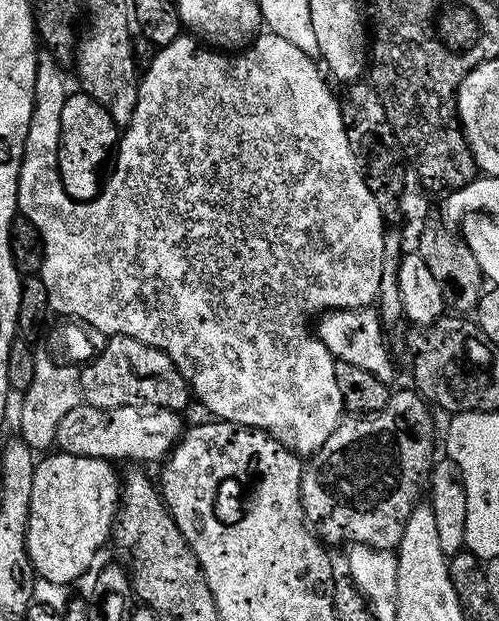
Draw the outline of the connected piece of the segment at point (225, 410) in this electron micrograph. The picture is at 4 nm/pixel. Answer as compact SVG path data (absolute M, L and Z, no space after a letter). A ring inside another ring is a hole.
M181 34L181 35L178 35L178 37L177 37L177 39L175 39L175 40L173 40L173 41L171 41L171 42L170 42L170 44L167 44L167 45L164 45L164 46L161 46L161 47L158 47L158 48L157 48L157 49L156 49L156 52L157 52L157 57L155 57L155 58L154 58L154 60L153 60L153 61L151 61L151 62L150 62L150 64L149 64L149 69L147 69L147 70L146 70L146 72L145 72L145 69L144 69L144 72L143 72L143 75L142 75L142 76L141 76L141 77L140 77L140 80L139 80L139 83L138 83L138 86L137 86L137 101L136 101L136 102L135 102L135 110L134 110L134 112L133 112L133 113L132 113L132 114L131 114L131 118L130 118L130 122L129 122L129 124L126 124L126 125L125 125L125 126L124 126L124 128L123 128L123 131L122 131L122 132L121 132L121 133L120 133L120 136L119 136L119 143L118 143L118 144L117 144L117 145L116 145L116 148L115 148L115 159L114 159L114 160L113 160L113 161L112 161L112 164L111 164L111 166L113 166L113 167L114 167L114 168L115 168L115 169L117 169L117 176L107 176L107 179L106 179L106 180L105 180L105 181L104 181L104 184L103 184L103 187L102 187L102 189L101 189L101 191L100 191L100 192L98 192L98 193L97 193L97 197L96 197L96 198L94 198L94 199L93 199L93 200L91 200L91 201L88 201L88 202L78 202L78 201L75 201L75 200L73 200L73 199L71 199L71 198L70 198L70 196L67 196L67 195L66 195L66 194L65 194L65 191L64 191L64 190L63 190L63 186L62 186L62 185L61 185L61 175L60 175L60 174L58 174L58 173L57 173L57 144L58 144L58 143L59 143L59 142L60 142L60 140L61 140L61 119L62 119L62 118L63 118L63 102L64 102L64 101L65 101L65 97L66 97L66 95L67 95L67 89L65 89L65 80L64 80L64 78L63 78L63 77L61 77L61 72L60 72L60 70L59 70L59 69L57 69L57 67L59 67L59 64L58 64L58 61L57 61L57 60L56 60L56 59L53 59L53 58L48 58L48 59L49 59L49 60L45 60L45 58L41 58L41 59L38 59L38 62L37 62L37 77L36 77L36 78L35 78L35 86L34 86L34 87L33 87L33 113L32 113L32 114L31 114L31 122L30 122L30 123L29 123L29 129L28 129L28 130L27 130L27 138L26 138L26 139L25 139L25 153L24 153L24 154L23 154L23 156L22 156L22 158L21 158L21 169L20 169L20 170L19 170L19 178L18 178L18 179L17 179L17 206L18 206L18 209L19 209L19 212L20 212L20 215L23 215L23 216L26 216L26 218L28 218L28 220L29 220L29 221L30 221L30 222L31 222L31 223L33 223L33 224L34 224L34 226L36 226L36 228L37 228L37 233L39 233L39 235L40 235L40 236L41 236L41 245L43 245L43 246L44 246L44 248L45 248L45 262L44 262L44 264L42 264L42 266L41 266L41 271L40 271L40 273L39 273L39 280L40 280L40 283L41 283L41 284L42 284L42 285L43 285L43 286L44 286L44 288L45 288L45 289L46 289L46 290L47 290L47 298L48 298L48 299L49 299L49 307L50 307L50 309L52 309L52 311L53 311L53 312L54 312L54 313L55 313L55 312L56 312L56 311L57 311L57 312L58 312L58 314L59 314L59 315L61 315L61 316L71 316L71 317L67 317L67 318L72 318L72 319L73 319L73 320L74 320L74 321L77 321L77 322L80 322L80 323L81 323L81 324L82 324L82 325L85 325L85 326L86 326L86 325L89 325L89 326L91 326L91 327L94 327L94 328L96 328L96 329L97 329L97 330L101 330L101 331L103 331L103 332L105 332L105 333L106 333L106 335L107 335L107 336L108 336L108 337L110 337L110 336L130 336L130 337L131 337L131 338L135 338L135 339L136 339L136 340L138 340L138 341L139 341L139 342L143 342L143 343L144 343L144 344L146 344L146 345L147 345L147 346L151 346L151 347L152 347L152 348L158 348L158 349L159 349L159 350L161 350L161 351L163 351L163 352L165 352L165 353L166 353L166 354L168 354L168 355L169 355L169 357L170 357L170 358L171 358L171 362L173 362L173 363L174 363L174 364L175 364L175 366L176 366L176 367L177 367L177 369L178 369L178 370L179 370L179 374L183 374L183 378L184 378L184 379L185 379L185 381L186 381L186 382L187 382L187 383L188 383L188 384L189 384L189 390L190 390L190 393L192 393L192 395L193 395L193 396L194 396L194 397L195 397L195 400L196 400L196 403L197 403L197 400L198 400L198 402L199 402L199 403L201 403L201 404L202 404L202 406L203 406L203 407L205 407L205 408L206 408L206 410L207 410L207 411L209 411L209 412L210 412L210 414L211 414L211 415L213 415L213 416L210 416L210 417L213 417L213 418L216 418L216 419L217 419L217 420L218 420L218 421L221 421L221 422L224 422L224 423L227 423L227 424L241 424L241 425L243 425L243 427L245 427L245 428L262 428L262 429L263 429L263 430L264 430L264 431L265 431L265 432L270 432L270 434L272 434L272 436L273 436L273 437L274 437L274 438L276 438L276 439L277 439L277 440L278 440L278 441L280 441L280 443L281 443L281 444L285 444L285 445L286 445L286 446L287 446L287 447L288 447L288 448L292 448L292 449L293 449L293 451L294 451L294 452L295 452L295 453L296 453L296 454L297 454L297 456L298 456L298 457L301 457L301 458L309 458L309 457L312 457L312 455L313 455L313 453L314 453L314 452L317 452L317 451L318 451L318 450L319 450L319 446L323 446L323 442L327 442L327 438L331 438L331 434L332 434L332 433L333 433L333 431L334 431L334 430L335 430L335 426L336 426L336 425L337 425L337 424L340 424L340 423L341 423L341 421L342 421L342 419L343 419L343 409L344 409L344 406L345 406L345 403L344 403L344 402L343 402L343 398L342 398L342 397L341 397L341 395L340 395L340 394L339 394L339 382L335 382L335 360L334 360L334 358L333 358L333 356L332 356L332 354L330 354L330 352L329 352L329 351L328 351L328 350L327 350L327 346L323 346L323 342L322 342L322 341L321 341L321 340L318 340L318 339L317 339L317 337L316 337L316 335L314 335L314 333L313 333L313 332L312 332L312 331L311 331L311 328L310 328L310 325L309 325L309 328L308 328L308 326L307 326L307 325L305 325L305 323L307 323L307 322L308 322L308 320L309 320L309 316L313 316L313 315L314 315L314 316L313 316L313 317L316 317L316 316L317 316L317 315L318 315L318 314L324 314L324 313L327 313L327 312L331 312L331 311L334 311L334 310L348 310L348 309L351 309L351 308L368 308L368 307L370 307L370 305L372 305L372 304L373 304L373 303L374 303L374 301L376 301L376 298L377 298L377 291L378 291L378 290L379 290L379 286L380 286L380 285L381 285L381 274L382 274L382 271L383 271L383 265L381 265L381 262L382 262L382 261L383 261L383 262L384 262L384 260L385 260L385 259L386 259L386 254L385 254L385 237L386 237L386 234L387 234L387 232L386 232L386 229L385 229L385 230L383 230L383 228L382 228L382 226L381 226L381 219L383 219L383 213L382 213L382 210L381 210L381 207L380 207L380 206L379 206L379 202L378 202L378 201L377 201L377 200L376 200L376 198L375 198L375 197L374 197L374 196L373 196L373 195L372 195L372 194L371 194L371 190L370 190L370 189L369 189L369 187L368 187L368 186L367 186L367 182L366 182L366 181L365 181L365 174L364 174L364 172L362 172L362 170L361 170L361 166L360 166L360 164L358 164L358 163L357 163L357 159L356 159L356 158L355 158L355 154L354 154L354 153L353 153L353 147L352 147L352 146L350 146L350 144L349 144L349 133L348 133L348 131L347 131L347 125L346 125L346 122L345 122L345 118L344 118L344 115L343 115L343 108L342 108L342 105L341 105L341 104L340 104L340 103L339 103L339 100L338 100L338 97L337 97L337 100L336 100L336 98L335 98L335 97L333 97L333 92L332 92L332 90L331 90L331 89L329 89L329 88L328 88L328 86L327 86L327 85L325 85L325 80L326 80L326 77L325 77L325 76L324 76L324 75L322 75L322 76L323 76L323 77L321 77L321 76L320 76L320 74L319 74L319 73L317 73L317 68L316 68L316 66L315 66L315 65L313 65L313 64L312 64L312 62L311 62L311 61L309 61L309 60L305 60L305 56L304 56L304 54L303 54L303 53L301 53L301 52L300 52L300 51L302 51L302 49L301 49L301 48L300 48L300 47L298 47L298 45L295 45L295 44L292 44L292 43L291 43L291 42L290 42L290 41L287 41L287 40L285 40L285 39L284 39L284 38L283 38L283 37L279 37L279 36L276 36L276 35L274 35L274 34L261 34L261 35L258 35L258 36L257 36L257 37L256 37L256 39L255 39L255 40L253 40L253 42L252 42L252 43L251 43L251 44L249 44L249 46L248 46L248 47L247 47L247 48L245 48L245 49L244 49L244 50L241 50L241 51L238 51L238 52L237 52L237 53L236 53L236 54L222 54L222 53L221 53L221 52L220 52L220 51L217 51L217 50L210 50L210 49L209 49L209 48L208 48L208 47L205 47L205 46L199 46L199 47L201 47L201 48L197 48L197 46L199 46L199 44L198 44L198 41L197 41L197 40L196 40L196 39L194 39L194 37L193 37L193 36L192 36L192 35L189 35L189 34ZM300 64L301 64L301 76L296 76L296 74L295 74L295 73L293 73L293 68L297 68L297 67L299 67L299 66L300 66ZM73 228L77 228L77 232L85 232L85 236L89 236L89 240L73 240Z

